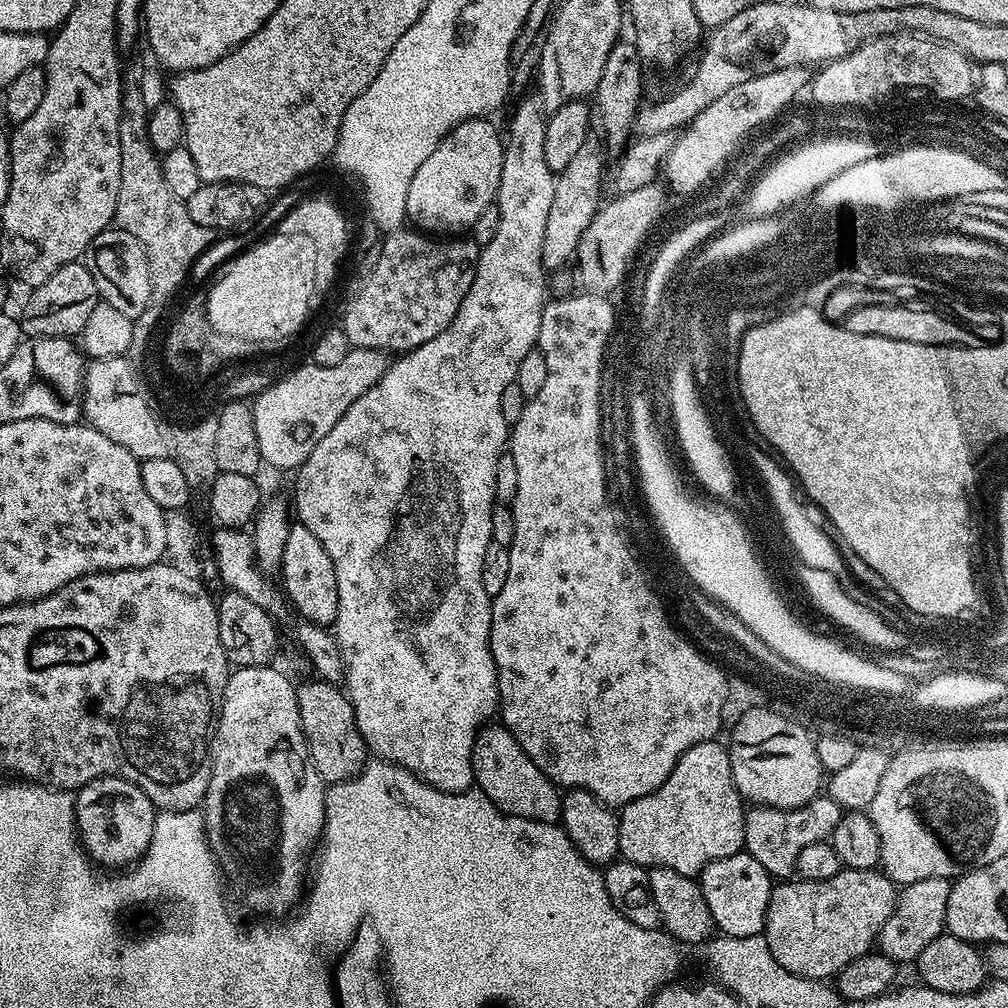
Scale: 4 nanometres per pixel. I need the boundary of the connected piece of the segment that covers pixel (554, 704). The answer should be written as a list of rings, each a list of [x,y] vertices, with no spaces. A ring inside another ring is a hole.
[[[583,290],[577,291],[577,293],[577,296],[564,296],[561,300],[549,299],[544,305],[544,309],[542,310],[542,326],[538,330],[536,343],[539,352],[546,358],[546,382],[542,385],[542,390],[538,390],[538,394],[530,397],[528,405],[522,410],[522,418],[518,418],[518,422],[511,425],[510,428],[510,451],[514,458],[514,466],[518,466],[518,490],[516,491],[516,497],[512,499],[510,505],[512,513],[514,514],[514,538],[512,539],[512,543],[507,545],[507,550],[510,554],[510,574],[506,577],[506,582],[503,584],[502,590],[498,590],[498,594],[492,597],[490,650],[494,658],[496,681],[498,682],[498,690],[500,691],[499,719],[502,721],[504,727],[510,730],[510,734],[514,734],[518,746],[522,746],[522,750],[526,750],[526,754],[532,759],[534,766],[538,766],[538,770],[542,770],[542,774],[550,777],[553,784],[559,786],[561,789],[571,790],[573,788],[581,788],[597,796],[597,798],[606,805],[623,806],[634,802],[638,798],[642,798],[646,794],[650,794],[654,790],[658,790],[658,786],[662,786],[662,782],[666,782],[666,778],[670,778],[670,770],[674,770],[678,758],[682,758],[682,754],[686,754],[686,750],[690,750],[690,746],[694,746],[698,742],[717,739],[717,737],[721,735],[719,733],[720,719],[724,716],[724,703],[728,700],[730,685],[723,669],[721,669],[715,661],[701,652],[696,644],[673,623],[670,619],[669,609],[665,606],[661,597],[651,590],[652,572],[650,572],[650,568],[652,568],[652,566],[650,566],[650,562],[648,562],[644,556],[638,554],[640,550],[634,546],[634,534],[632,534],[632,528],[630,528],[630,522],[632,522],[634,516],[626,518],[626,516],[628,516],[628,514],[626,514],[628,508],[630,508],[630,512],[634,512],[634,514],[636,514],[638,508],[640,508],[640,504],[634,506],[634,504],[626,504],[626,502],[630,502],[630,499],[641,496],[641,491],[610,492],[610,490],[606,490],[606,484],[600,484],[600,452],[597,452],[596,443],[596,376],[605,379],[604,360],[605,353],[608,351],[609,343],[613,339],[613,332],[615,330],[615,306],[607,295]]]

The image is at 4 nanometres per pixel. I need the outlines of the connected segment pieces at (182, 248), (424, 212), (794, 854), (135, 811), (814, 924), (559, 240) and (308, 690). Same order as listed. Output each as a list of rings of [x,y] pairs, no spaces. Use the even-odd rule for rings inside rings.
[[[136,76],[128,80],[128,92],[120,92],[120,129],[118,130],[118,142],[122,150],[122,186],[118,190],[118,206],[116,207],[115,223],[124,232],[134,234],[138,242],[146,250],[148,269],[152,275],[153,297],[168,296],[180,288],[180,283],[189,279],[192,264],[196,259],[211,247],[214,241],[213,229],[206,226],[198,226],[194,218],[190,218],[188,205],[179,200],[166,186],[166,178],[162,174],[161,157],[152,149],[148,140],[148,113],[150,109],[142,100],[142,92],[136,92]]]
[[[488,118],[478,120],[467,120],[454,130],[450,130],[442,138],[442,142],[418,166],[418,174],[410,182],[410,194],[406,194],[406,210],[408,211],[407,219],[413,220],[417,229],[423,230],[428,234],[460,234],[463,230],[471,229],[474,222],[482,214],[482,210],[493,207],[496,199],[496,191],[502,178],[502,162],[504,161],[504,140],[502,132],[492,125],[493,121]]]
[[[827,794],[815,796],[800,808],[765,808],[752,806],[744,814],[743,851],[758,858],[761,866],[773,878],[788,878],[795,873],[798,854],[819,840],[827,841],[834,826],[838,826],[842,809],[838,801]]]
[[[100,776],[96,780],[90,781],[88,784],[83,784],[81,788],[75,793],[74,799],[76,801],[76,830],[80,838],[81,844],[84,845],[85,852],[97,865],[108,866],[104,864],[124,864],[120,866],[128,866],[143,856],[144,851],[148,848],[148,842],[152,837],[153,822],[155,822],[158,809],[150,802],[150,798],[146,798],[146,794],[142,794],[142,790],[138,790],[138,786],[134,786],[134,782],[126,782],[126,778],[118,778],[117,776]]]
[[[841,867],[840,872],[834,874],[834,878],[825,880],[788,878],[772,889],[762,935],[766,938],[770,954],[774,954],[774,962],[778,962],[778,966],[802,978],[828,982],[846,966],[850,966],[854,958],[862,958],[867,952],[873,951],[882,926],[886,924],[886,918],[894,914],[897,895],[897,885],[876,868],[854,870]]]
[[[589,134],[582,146],[578,146],[570,166],[566,166],[566,170],[556,176],[554,203],[550,206],[550,214],[546,217],[546,230],[542,234],[542,262],[545,269],[560,268],[567,260],[569,263],[573,259],[576,246],[586,232],[586,226],[600,211],[600,178],[604,174],[604,156],[606,157],[606,148],[601,137]]]
[[[311,678],[297,687],[298,714],[304,731],[304,741],[320,779],[325,782],[351,780],[364,769],[370,753],[356,725],[352,703],[343,687]]]

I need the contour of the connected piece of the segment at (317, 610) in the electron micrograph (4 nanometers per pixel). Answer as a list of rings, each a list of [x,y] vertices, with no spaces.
[[[296,522],[286,534],[286,548],[282,550],[282,562],[278,573],[284,579],[282,592],[290,603],[296,607],[301,621],[310,624],[332,626],[338,614],[338,578],[334,578],[334,562],[330,562],[330,554],[322,550],[322,542],[306,530],[306,526]]]

